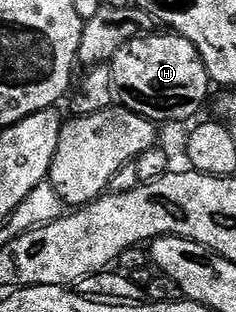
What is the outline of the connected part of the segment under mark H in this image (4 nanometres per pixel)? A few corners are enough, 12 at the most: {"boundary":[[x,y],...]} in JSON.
{"boundary":[[152,33],[117,49],[118,102],[183,123],[213,90],[192,40]]}

